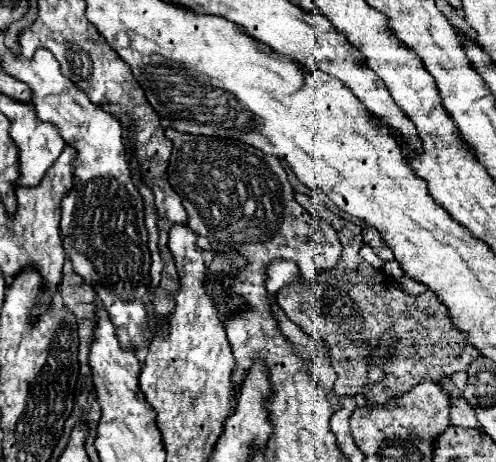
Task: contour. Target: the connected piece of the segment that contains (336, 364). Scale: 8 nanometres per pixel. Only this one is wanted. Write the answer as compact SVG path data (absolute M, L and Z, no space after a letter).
M338 226L344 250L338 266L330 270L332 274L318 276L318 280L314 280L310 288L300 288L298 278L278 292L280 306L286 316L304 332L320 336L330 346L332 368L338 376L334 382L334 394L352 394L352 356L346 354L354 354L354 380L368 380L366 356L370 356L370 348L378 346L380 338L384 338L386 330L390 328L396 332L390 336L396 338L390 344L396 348L396 358L388 358L386 364L382 364L382 368L386 370L386 378L382 382L368 382L364 384L368 388L360 388L358 394L364 394L368 402L384 404L388 398L400 396L424 380L440 382L442 376L466 370L474 356L478 356L480 352L472 344L468 344L466 338L462 338L462 332L458 332L458 328L452 324L446 304L438 300L432 290L426 290L420 296L408 296L400 290L398 282L392 282L392 290L386 290L386 276L378 274L360 256L360 248L364 246L362 230L356 228L356 234L352 234L352 230L354 226Z

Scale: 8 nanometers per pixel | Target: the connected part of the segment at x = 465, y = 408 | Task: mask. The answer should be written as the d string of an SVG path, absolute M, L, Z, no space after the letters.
M450 398L450 424L452 426L466 426L466 428L480 428L476 424L476 416L472 416L472 408L462 398Z

